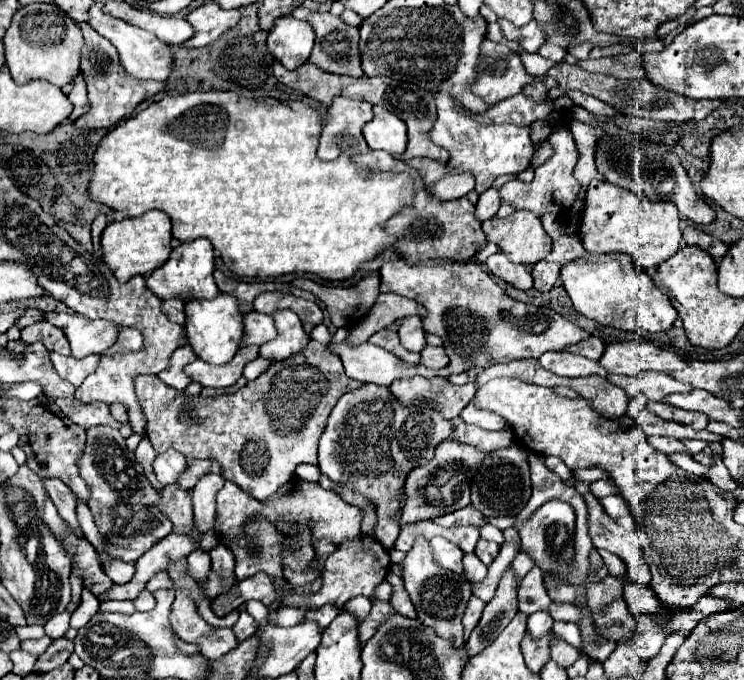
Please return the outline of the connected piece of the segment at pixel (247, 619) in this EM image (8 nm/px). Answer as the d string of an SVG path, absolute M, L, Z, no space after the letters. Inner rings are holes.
M241 611L241 617L239 617L239 621L233 625L233 631L235 631L235 635L237 635L237 639L239 641L245 641L247 637L251 637L255 631L257 631L257 621L247 613L247 611Z

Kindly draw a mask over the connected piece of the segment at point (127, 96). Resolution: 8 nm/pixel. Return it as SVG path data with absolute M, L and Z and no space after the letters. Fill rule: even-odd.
M79 23L79 27L81 27L83 39L85 39L85 45L81 51L81 75L85 77L85 83L87 83L91 109L87 115L83 115L75 121L75 127L79 127L79 129L111 129L123 117L129 117L139 103L155 97L167 85L159 83L159 81L145 81L145 79L135 79L135 77L127 75L119 63L117 49L105 37L101 37L89 23Z

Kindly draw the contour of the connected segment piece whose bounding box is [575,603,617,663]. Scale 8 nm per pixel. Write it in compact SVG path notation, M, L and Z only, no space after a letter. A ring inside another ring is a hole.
M583 603L583 605L575 605L579 611L581 611L581 615L583 615L583 621L579 623L579 631L581 631L581 651L587 651L585 655L589 657L589 659L593 659L593 661L599 661L599 663L603 663L613 651L615 651L615 643L611 643L611 641L595 641L593 639L593 623L591 623L591 611L589 611L589 607L587 607L587 603Z

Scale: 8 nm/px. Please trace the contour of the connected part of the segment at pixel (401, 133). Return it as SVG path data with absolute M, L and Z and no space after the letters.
M375 105L373 119L363 127L363 137L371 149L401 155L407 145L407 127L395 113Z

